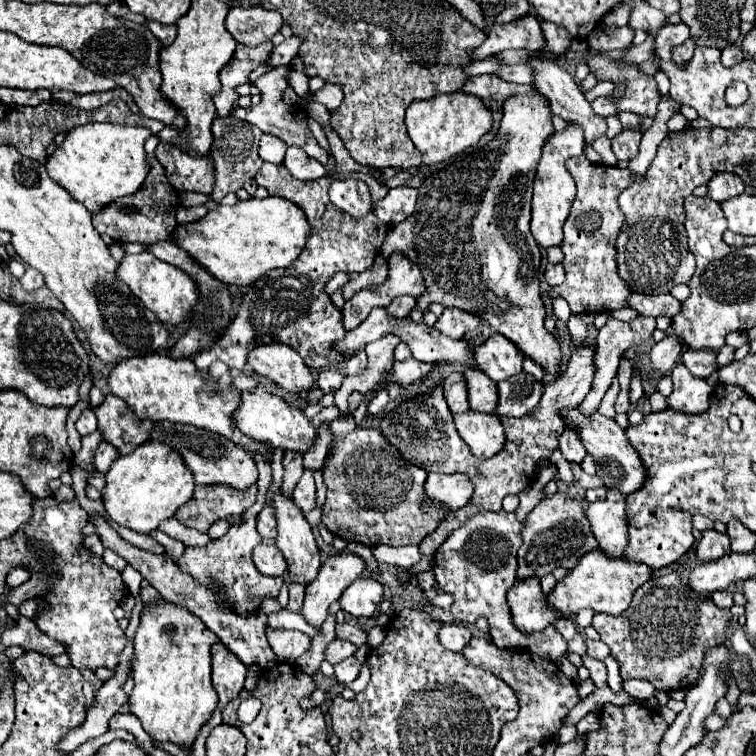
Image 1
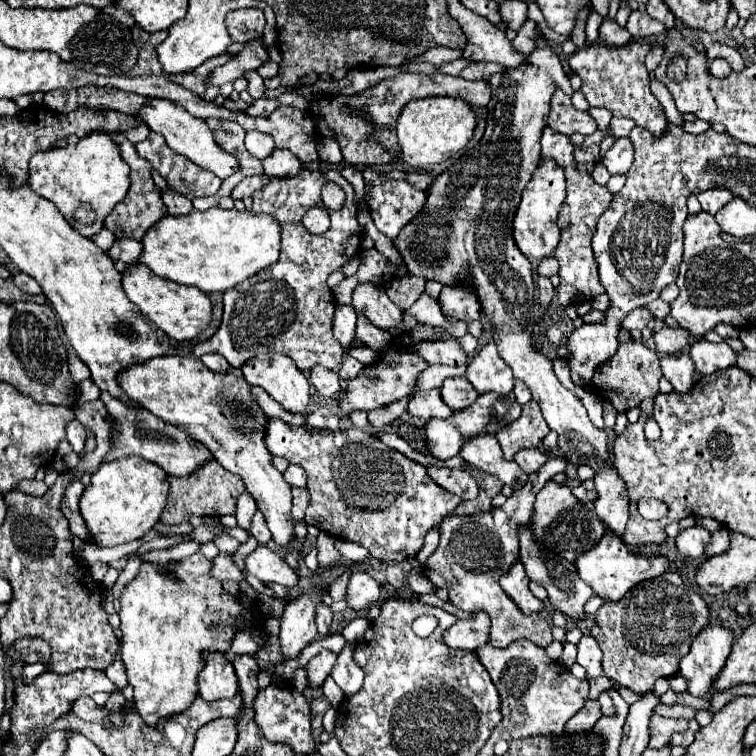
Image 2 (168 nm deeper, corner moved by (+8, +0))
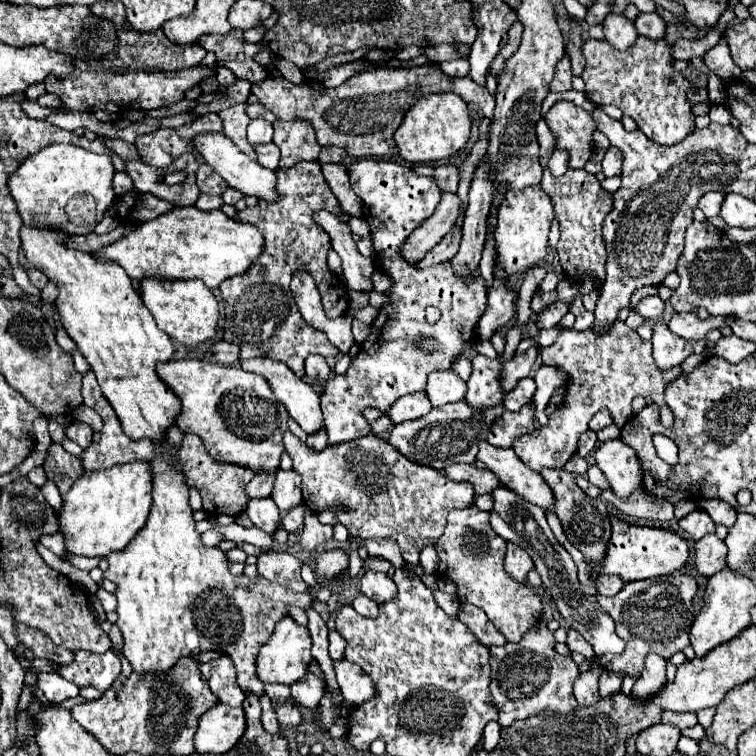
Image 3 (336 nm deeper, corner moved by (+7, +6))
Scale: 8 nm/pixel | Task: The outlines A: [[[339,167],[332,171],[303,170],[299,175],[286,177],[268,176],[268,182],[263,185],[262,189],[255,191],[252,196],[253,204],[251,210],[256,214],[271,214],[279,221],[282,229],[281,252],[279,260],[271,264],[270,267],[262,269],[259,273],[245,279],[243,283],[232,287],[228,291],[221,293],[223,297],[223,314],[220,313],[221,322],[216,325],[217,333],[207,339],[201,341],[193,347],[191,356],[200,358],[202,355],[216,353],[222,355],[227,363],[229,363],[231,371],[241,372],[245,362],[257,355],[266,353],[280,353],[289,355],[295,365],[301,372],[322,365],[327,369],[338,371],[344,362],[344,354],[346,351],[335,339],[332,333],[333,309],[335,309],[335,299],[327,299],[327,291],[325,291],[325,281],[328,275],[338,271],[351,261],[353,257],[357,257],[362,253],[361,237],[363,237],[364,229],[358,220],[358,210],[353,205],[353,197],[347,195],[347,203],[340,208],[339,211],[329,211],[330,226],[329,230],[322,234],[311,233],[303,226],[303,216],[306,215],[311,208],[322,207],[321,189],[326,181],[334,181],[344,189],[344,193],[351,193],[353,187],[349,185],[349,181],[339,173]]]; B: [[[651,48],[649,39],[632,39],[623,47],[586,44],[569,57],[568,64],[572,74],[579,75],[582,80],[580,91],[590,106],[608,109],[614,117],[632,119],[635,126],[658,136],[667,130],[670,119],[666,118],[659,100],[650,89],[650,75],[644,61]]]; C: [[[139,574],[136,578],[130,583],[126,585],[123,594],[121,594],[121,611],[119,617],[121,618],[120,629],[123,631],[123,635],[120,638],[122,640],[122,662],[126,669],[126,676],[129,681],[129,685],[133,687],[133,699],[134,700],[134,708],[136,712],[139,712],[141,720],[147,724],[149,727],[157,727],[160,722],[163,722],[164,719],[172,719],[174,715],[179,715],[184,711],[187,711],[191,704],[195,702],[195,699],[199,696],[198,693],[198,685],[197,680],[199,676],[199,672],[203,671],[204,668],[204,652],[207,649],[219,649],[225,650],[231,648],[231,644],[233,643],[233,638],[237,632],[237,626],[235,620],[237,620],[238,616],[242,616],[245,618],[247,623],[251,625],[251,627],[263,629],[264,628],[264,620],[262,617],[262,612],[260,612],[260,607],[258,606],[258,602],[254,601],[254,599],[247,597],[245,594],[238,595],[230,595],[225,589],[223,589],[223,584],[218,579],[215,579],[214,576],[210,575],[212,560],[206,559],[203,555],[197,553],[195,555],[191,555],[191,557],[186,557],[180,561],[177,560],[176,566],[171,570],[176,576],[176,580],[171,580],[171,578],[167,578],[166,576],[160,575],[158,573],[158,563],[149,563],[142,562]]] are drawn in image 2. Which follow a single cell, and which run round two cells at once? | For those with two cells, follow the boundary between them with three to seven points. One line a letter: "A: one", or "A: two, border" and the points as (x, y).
A: one
B: one
C: one

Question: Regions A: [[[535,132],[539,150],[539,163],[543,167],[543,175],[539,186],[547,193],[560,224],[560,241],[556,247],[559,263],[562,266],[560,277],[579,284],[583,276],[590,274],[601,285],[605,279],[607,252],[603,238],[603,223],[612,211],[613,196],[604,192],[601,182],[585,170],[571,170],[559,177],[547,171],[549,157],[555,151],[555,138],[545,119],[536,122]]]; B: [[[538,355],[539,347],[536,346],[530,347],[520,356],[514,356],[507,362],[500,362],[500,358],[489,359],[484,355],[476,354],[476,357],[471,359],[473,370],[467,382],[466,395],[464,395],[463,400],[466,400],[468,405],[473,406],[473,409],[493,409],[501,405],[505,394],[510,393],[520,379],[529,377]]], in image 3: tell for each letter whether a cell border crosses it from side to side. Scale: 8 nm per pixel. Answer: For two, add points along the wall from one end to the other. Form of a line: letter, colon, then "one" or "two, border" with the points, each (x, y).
A: one
B: two, border (503, 362), (499, 371), (499, 384), (504, 394)

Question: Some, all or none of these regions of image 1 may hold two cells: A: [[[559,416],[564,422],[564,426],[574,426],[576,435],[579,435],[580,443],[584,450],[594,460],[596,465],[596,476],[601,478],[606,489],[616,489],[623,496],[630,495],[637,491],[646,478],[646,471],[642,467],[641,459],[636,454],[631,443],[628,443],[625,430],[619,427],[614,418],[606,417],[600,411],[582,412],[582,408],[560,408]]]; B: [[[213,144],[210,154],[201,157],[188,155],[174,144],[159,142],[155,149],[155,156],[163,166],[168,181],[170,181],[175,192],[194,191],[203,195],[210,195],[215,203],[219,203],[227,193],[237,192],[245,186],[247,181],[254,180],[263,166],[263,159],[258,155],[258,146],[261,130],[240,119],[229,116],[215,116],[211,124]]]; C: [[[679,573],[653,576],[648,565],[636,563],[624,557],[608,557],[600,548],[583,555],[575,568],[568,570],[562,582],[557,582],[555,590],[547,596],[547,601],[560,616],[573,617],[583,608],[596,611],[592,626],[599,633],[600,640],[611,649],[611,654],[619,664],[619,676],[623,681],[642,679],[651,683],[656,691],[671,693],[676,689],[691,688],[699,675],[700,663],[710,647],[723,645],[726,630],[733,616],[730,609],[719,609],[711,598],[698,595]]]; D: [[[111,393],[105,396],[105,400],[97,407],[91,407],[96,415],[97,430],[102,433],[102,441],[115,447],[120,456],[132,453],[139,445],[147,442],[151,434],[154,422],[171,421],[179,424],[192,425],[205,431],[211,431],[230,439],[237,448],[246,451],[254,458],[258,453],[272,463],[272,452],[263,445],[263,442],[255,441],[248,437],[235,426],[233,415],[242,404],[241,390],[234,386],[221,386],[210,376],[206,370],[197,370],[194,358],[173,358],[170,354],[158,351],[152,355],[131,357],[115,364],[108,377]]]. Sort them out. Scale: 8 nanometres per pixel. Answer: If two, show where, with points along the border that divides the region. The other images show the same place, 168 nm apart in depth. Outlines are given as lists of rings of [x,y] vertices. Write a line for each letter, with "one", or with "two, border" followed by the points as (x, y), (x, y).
A: one
B: two, border (210, 154), (215, 167), (214, 185), (211, 193)
C: two, border (653, 577), (649, 578), (632, 595), (628, 605), (619, 614), (596, 613)
D: two, border (110, 394), (116, 394), (120, 397), (140, 418), (149, 418), (154, 421)

